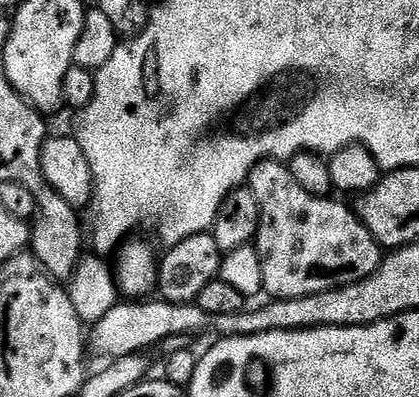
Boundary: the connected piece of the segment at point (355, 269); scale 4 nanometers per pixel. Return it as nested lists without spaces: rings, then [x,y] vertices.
[[[282,161],[259,162],[251,170],[249,189],[253,196],[257,196],[259,205],[257,249],[261,256],[261,272],[265,272],[263,289],[272,299],[300,298],[313,296],[317,292],[329,292],[342,286],[357,284],[377,272],[385,254],[379,242],[373,240],[369,228],[365,228],[358,213],[352,207],[350,210],[349,207],[335,202],[334,197],[318,198],[305,192],[305,188],[301,188],[301,184],[293,180]]]

